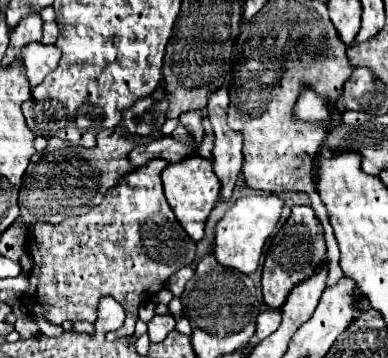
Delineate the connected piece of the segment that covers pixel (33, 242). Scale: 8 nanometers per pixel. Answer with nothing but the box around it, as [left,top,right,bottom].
[22,160,196,340]

